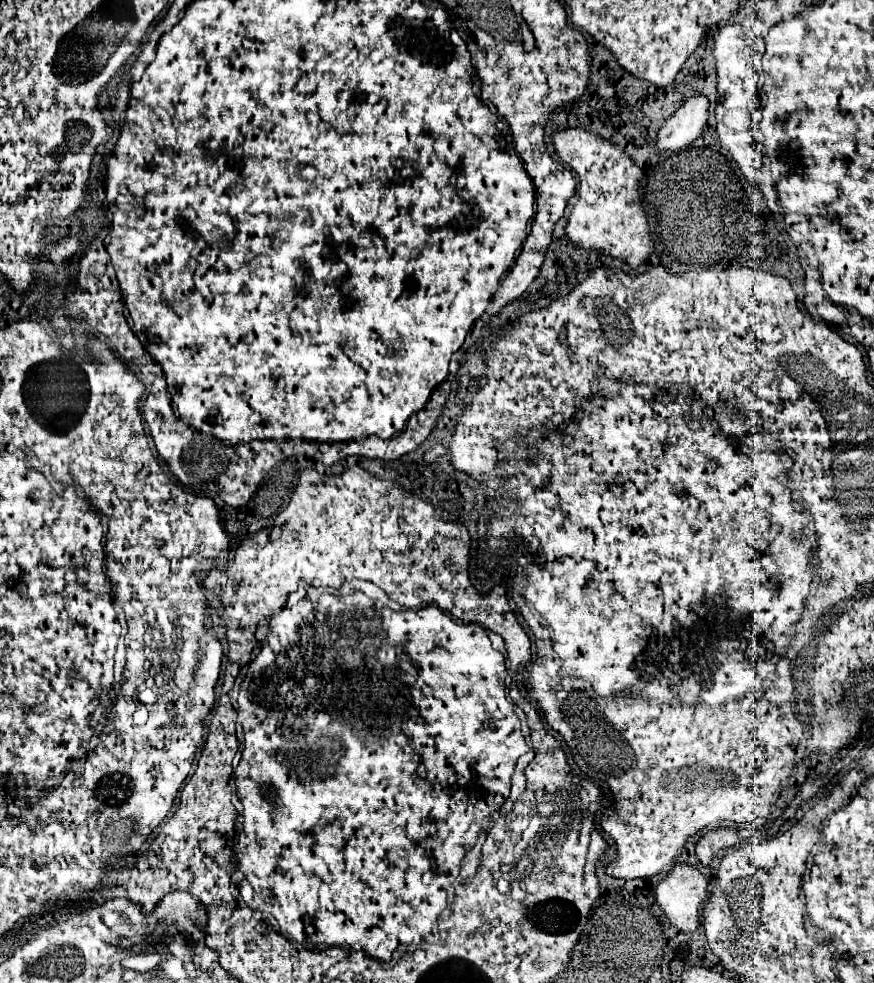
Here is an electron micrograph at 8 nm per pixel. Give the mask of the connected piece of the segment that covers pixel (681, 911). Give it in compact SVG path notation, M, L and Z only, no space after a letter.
M679 862L675 864L667 876L657 884L655 888L655 900L661 906L663 914L667 916L667 920L677 926L683 932L695 932L699 926L699 912L705 905L708 897L709 878L705 874L701 874L695 866Z

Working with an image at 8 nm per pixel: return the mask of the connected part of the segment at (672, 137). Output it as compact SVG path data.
M701 94L687 100L673 116L669 116L663 122L663 126L657 132L657 138L653 140L653 146L657 150L679 150L679 148L689 146L693 140L697 140L703 134L703 126L707 124L707 108L709 108L709 100Z

